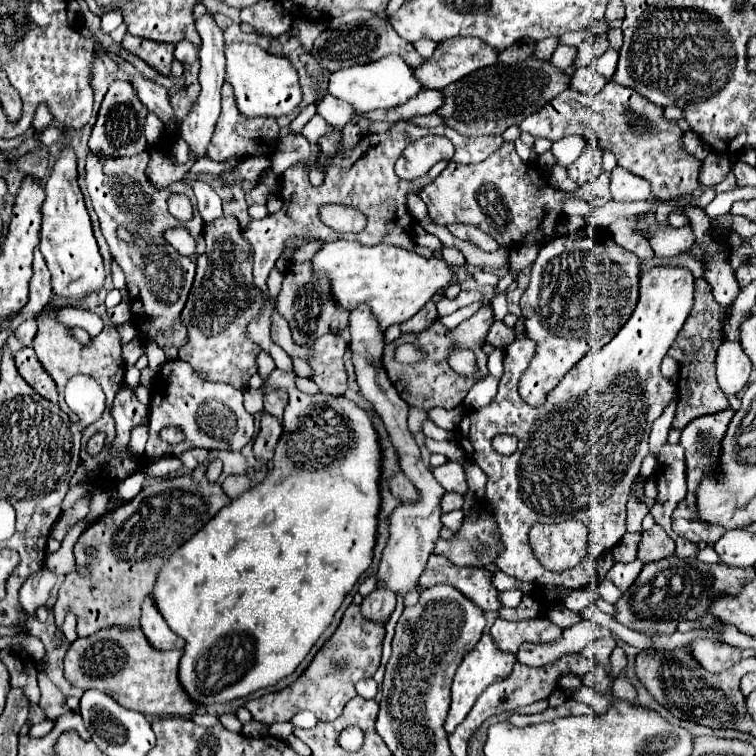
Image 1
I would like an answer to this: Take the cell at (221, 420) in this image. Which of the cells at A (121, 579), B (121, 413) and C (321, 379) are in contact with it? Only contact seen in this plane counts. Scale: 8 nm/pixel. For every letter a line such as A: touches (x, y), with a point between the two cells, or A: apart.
A: touches (224, 449)
B: touches (148, 413)
C: apart

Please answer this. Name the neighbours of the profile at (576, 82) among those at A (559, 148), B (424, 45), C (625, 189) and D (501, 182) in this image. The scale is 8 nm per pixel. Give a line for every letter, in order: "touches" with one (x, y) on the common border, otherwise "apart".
A: apart
B: apart
C: apart
D: apart

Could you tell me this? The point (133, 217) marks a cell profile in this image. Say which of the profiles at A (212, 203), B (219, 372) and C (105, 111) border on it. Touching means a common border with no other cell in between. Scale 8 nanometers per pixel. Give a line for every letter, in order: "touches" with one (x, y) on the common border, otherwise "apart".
A: touches (196, 205)
B: touches (190, 290)
C: touches (117, 157)

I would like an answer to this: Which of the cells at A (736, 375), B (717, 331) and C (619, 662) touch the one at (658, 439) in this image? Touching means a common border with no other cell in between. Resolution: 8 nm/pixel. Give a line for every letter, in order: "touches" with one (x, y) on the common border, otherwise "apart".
A: apart
B: touches (675, 409)
C: apart

